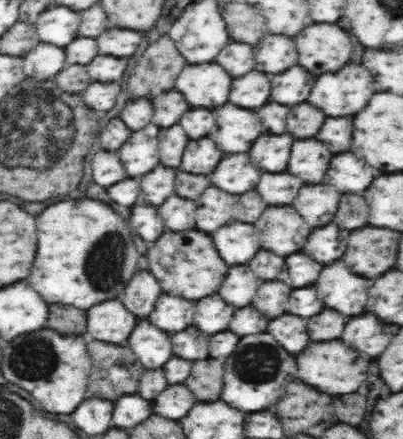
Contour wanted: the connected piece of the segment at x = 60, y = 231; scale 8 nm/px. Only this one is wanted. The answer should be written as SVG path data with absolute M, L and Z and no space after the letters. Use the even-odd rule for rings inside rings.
M67 200L45 208L37 216L37 232L37 258L29 274L29 284L33 284L33 288L45 296L47 304L73 304L81 310L87 310L103 300L117 298L125 288L125 280L129 282L137 270L139 254L125 218L99 200Z

